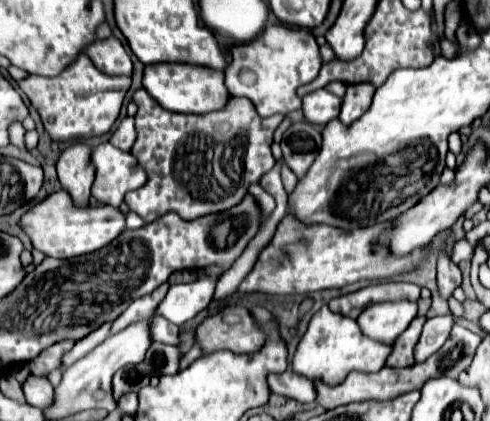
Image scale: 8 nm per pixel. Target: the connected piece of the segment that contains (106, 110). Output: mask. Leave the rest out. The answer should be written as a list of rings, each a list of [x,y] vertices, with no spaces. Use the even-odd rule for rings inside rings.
[[[82,54],[76,60],[76,64],[72,64],[72,68],[64,70],[64,74],[52,80],[42,76],[28,76],[22,82],[18,82],[20,90],[38,110],[46,132],[52,136],[52,140],[58,142],[106,134],[120,114],[130,84],[132,84],[130,76],[108,76],[100,72],[86,54]]]

